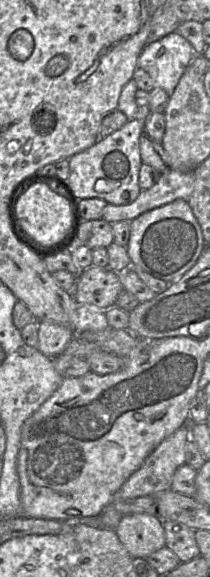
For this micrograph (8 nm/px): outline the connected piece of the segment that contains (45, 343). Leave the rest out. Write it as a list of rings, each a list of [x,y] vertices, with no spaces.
[[[38,321],[39,334],[37,348],[50,358],[63,353],[66,346],[75,337],[73,328],[52,321]]]

